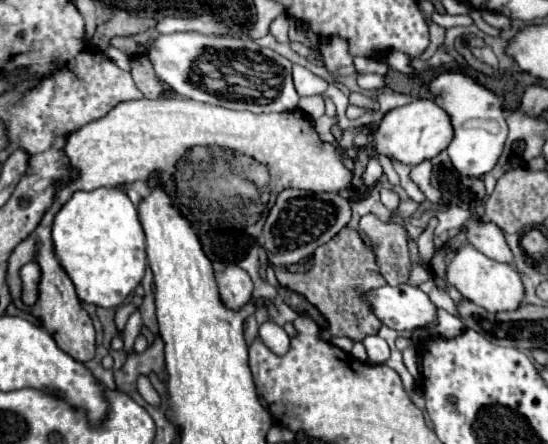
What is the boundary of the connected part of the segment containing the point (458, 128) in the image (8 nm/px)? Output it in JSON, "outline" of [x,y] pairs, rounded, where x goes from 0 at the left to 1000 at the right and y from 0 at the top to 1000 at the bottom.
{"outline":[[[838,158],[808,162],[794,171],[779,194],[797,216],[794,230],[808,248],[816,248],[827,270],[830,306],[816,329],[816,347],[827,374],[834,378],[834,387],[859,401],[874,401],[889,392],[907,369],[925,311],[925,279],[914,243],[914,221],[903,216],[896,203],[867,189],[859,171]]]}

